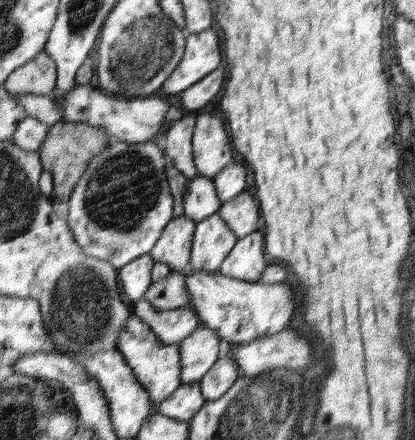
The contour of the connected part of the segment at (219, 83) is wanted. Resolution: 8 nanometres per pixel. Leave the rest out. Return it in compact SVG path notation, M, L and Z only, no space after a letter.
M223 58L223 64L219 65L215 71L211 71L209 75L195 83L189 90L183 91L181 96L181 104L187 110L197 110L203 108L213 96L219 96L223 91L225 84L225 68L227 68L227 60Z

